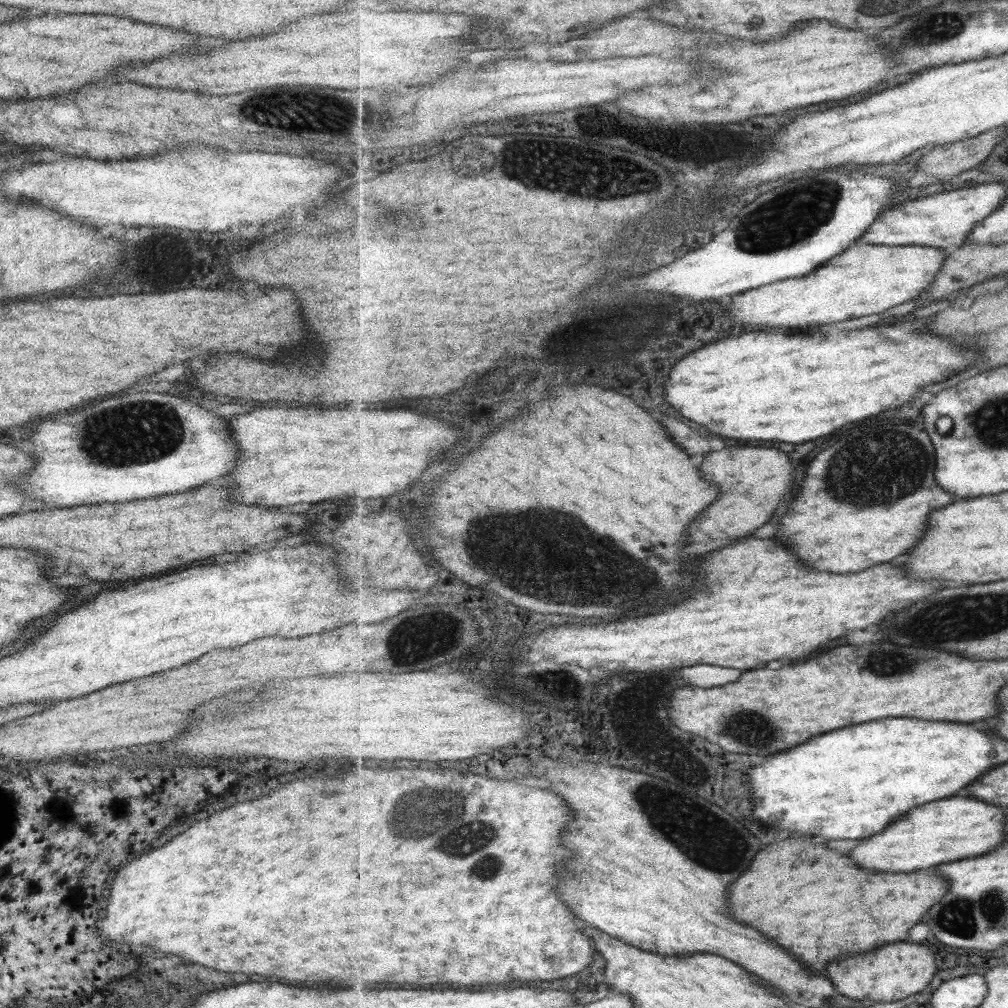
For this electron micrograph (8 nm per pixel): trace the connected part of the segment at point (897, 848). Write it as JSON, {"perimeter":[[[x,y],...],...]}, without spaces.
{"perimeter":[[[947,798],[927,804],[927,808],[915,808],[909,816],[901,816],[883,834],[857,846],[851,856],[855,856],[855,860],[865,868],[885,872],[913,872],[939,866],[943,862],[977,858],[993,852],[1007,840],[1003,818],[1007,818],[1007,812],[1003,814],[1003,808],[999,806],[989,806],[973,798]]]}

